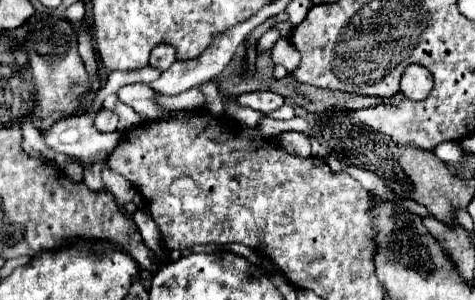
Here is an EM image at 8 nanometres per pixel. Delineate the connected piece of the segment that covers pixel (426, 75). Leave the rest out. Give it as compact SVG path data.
M410 64L404 74L402 74L402 82L400 82L400 92L412 100L412 102L420 102L426 96L430 96L434 88L432 82L432 74L428 72L428 68L420 66L420 64Z

